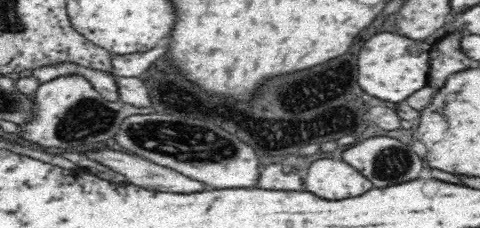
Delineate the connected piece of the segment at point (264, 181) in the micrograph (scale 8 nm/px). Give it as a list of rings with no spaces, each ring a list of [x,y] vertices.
[[[270,164],[262,168],[255,185],[272,191],[303,191],[302,176],[282,164]]]

